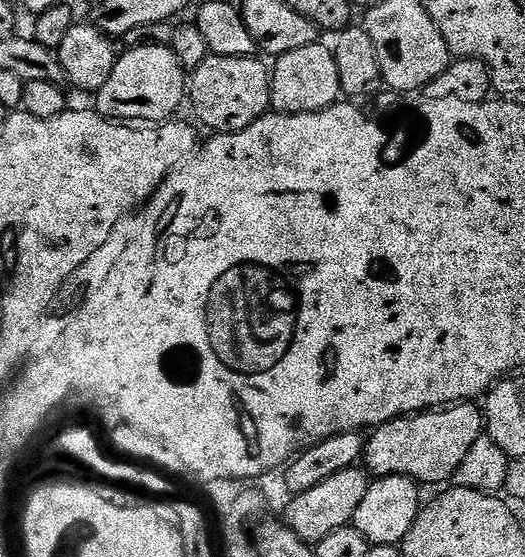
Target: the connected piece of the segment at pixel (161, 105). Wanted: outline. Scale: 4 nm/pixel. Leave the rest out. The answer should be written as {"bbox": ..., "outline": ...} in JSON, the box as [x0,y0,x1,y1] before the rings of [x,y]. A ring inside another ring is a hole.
{"bbox":[95,45,187,123],"outline":[[[163,45],[129,47],[118,56],[111,79],[95,94],[96,112],[118,123],[160,123],[170,120],[187,97],[187,73],[172,49]]]}

